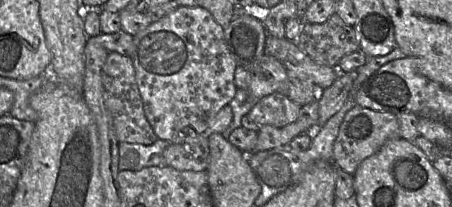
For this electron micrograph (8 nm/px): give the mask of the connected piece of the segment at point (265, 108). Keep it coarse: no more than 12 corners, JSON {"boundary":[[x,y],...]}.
{"boundary":[[284,93],[259,100],[247,117],[259,126],[283,127],[302,106]]}

